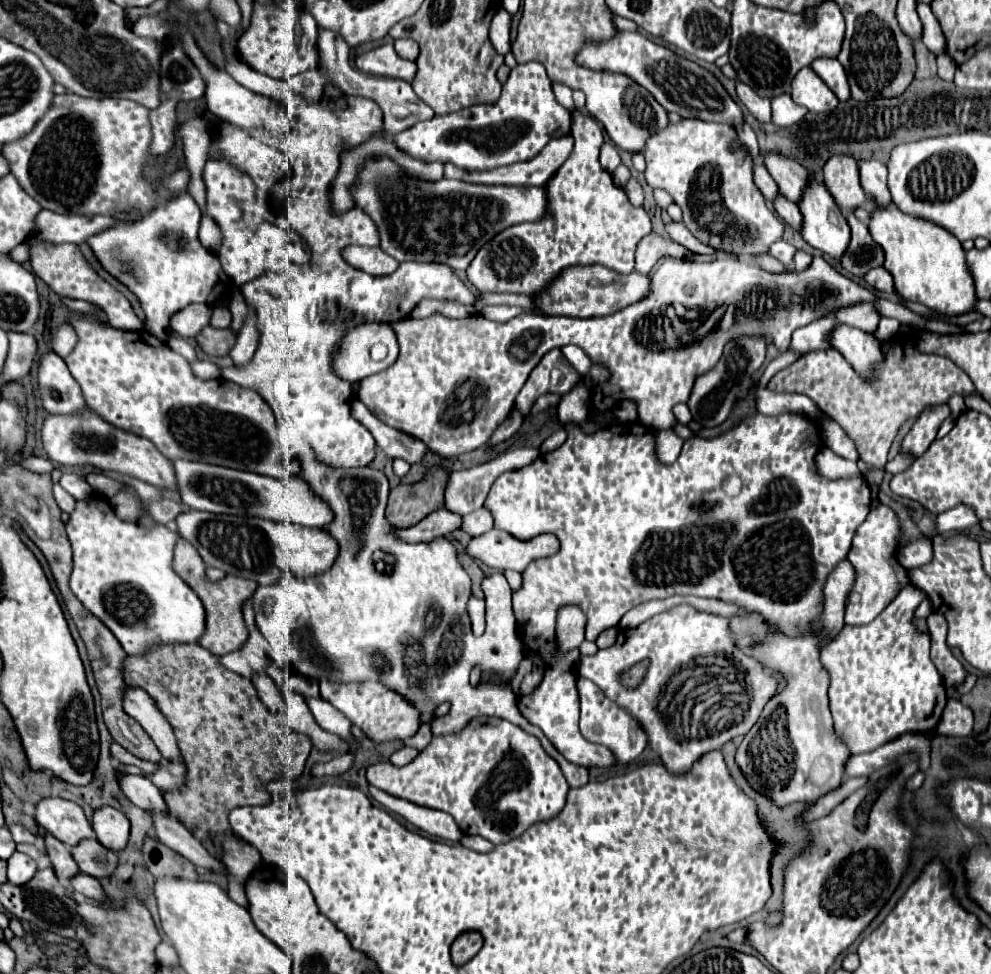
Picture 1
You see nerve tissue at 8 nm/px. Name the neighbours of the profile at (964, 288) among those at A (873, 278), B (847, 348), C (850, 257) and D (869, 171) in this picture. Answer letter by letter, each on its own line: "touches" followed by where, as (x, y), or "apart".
A: touches (891, 277)
B: apart
C: touches (877, 243)
D: touches (882, 204)

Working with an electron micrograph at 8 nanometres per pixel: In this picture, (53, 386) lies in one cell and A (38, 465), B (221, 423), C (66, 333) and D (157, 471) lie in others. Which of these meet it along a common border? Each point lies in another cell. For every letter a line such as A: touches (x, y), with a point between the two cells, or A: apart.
A: apart
B: touches (75, 381)
C: touches (57, 354)
D: touches (65, 414)

